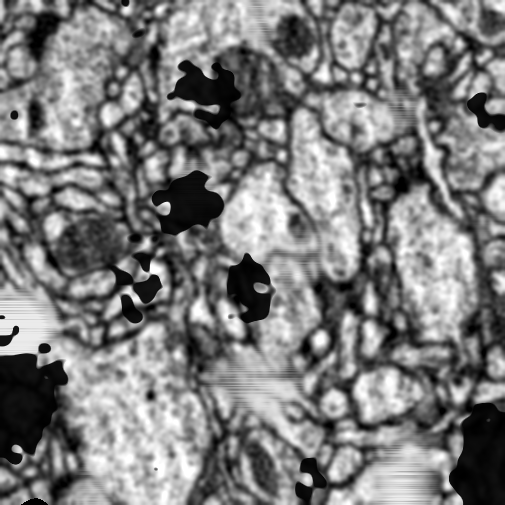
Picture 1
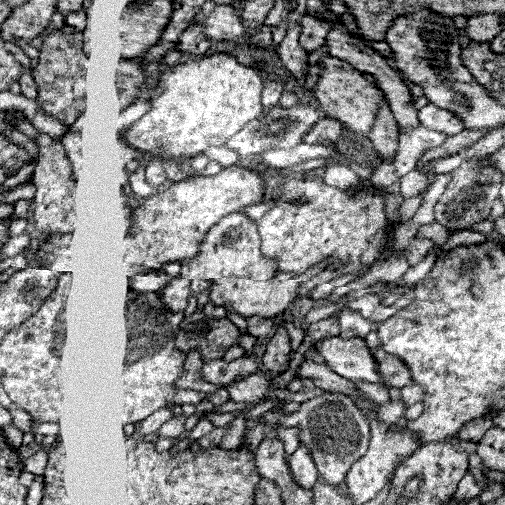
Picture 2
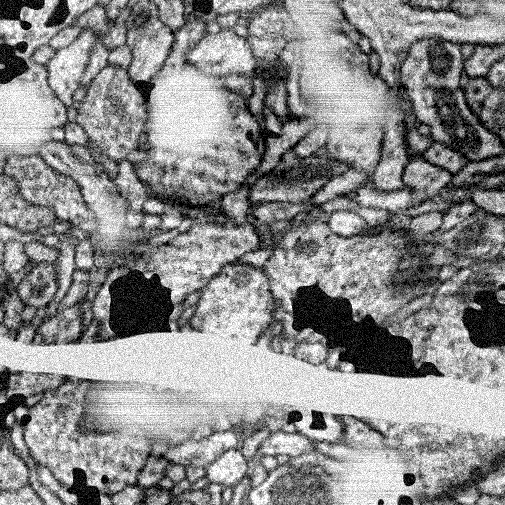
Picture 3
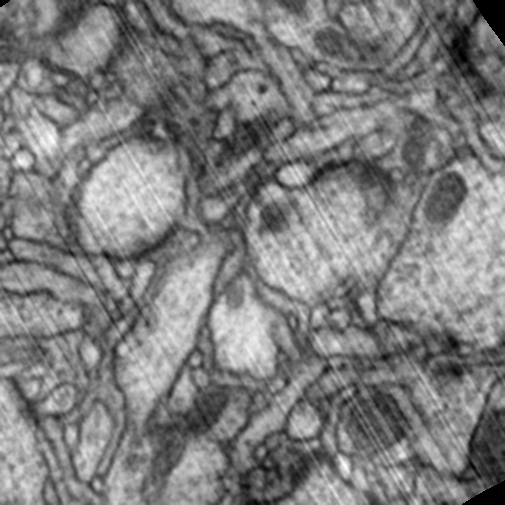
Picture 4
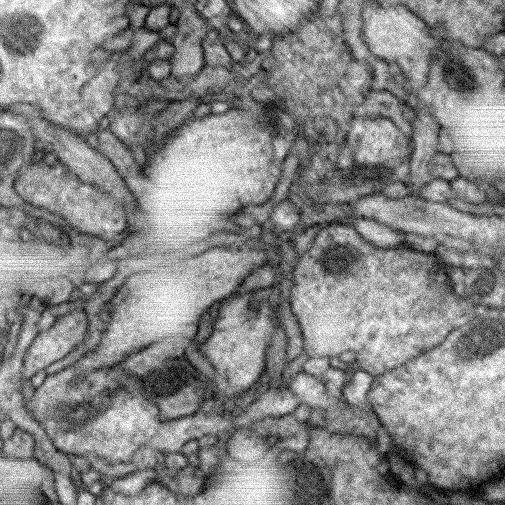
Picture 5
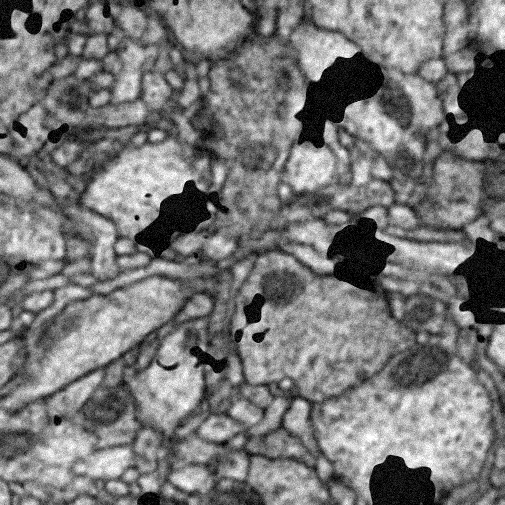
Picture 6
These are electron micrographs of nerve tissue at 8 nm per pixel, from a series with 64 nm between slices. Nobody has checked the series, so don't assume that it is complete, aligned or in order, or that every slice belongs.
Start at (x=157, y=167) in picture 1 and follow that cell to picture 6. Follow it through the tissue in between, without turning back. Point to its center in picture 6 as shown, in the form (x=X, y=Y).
(x=193, y=480)

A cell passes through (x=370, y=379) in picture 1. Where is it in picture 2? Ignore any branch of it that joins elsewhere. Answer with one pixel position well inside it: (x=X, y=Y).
(x=345, y=95)

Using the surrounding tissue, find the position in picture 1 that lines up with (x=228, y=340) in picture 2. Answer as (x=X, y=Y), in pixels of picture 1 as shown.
(x=209, y=163)

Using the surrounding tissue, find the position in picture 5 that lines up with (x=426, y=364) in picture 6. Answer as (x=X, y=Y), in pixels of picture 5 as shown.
(x=486, y=338)

